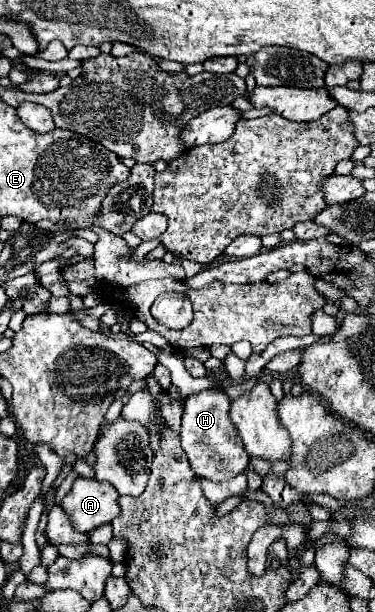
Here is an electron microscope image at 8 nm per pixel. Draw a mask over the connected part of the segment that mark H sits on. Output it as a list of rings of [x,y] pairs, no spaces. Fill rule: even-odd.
[[[199,391],[185,399],[183,427],[181,427],[181,445],[189,457],[191,469],[207,481],[225,481],[245,471],[249,457],[243,449],[241,437],[229,417],[231,399],[223,391]]]

